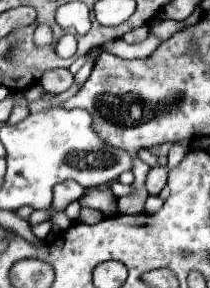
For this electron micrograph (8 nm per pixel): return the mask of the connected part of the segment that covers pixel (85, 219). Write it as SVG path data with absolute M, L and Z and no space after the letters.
M82 207L80 209L80 215L78 215L78 223L86 223L86 225L94 225L102 219L102 213L96 211L96 209L88 209L88 207Z

